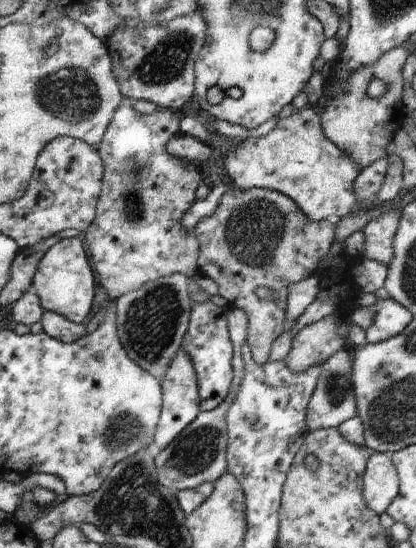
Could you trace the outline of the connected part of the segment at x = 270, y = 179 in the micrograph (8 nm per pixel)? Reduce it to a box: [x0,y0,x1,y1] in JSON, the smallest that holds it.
[224,106,360,222]

